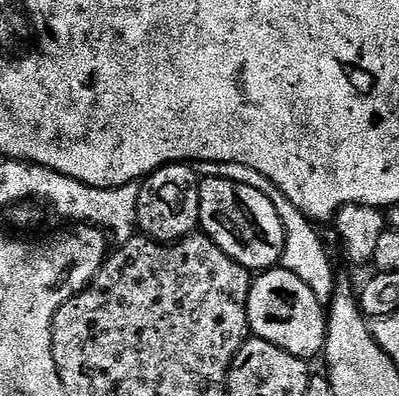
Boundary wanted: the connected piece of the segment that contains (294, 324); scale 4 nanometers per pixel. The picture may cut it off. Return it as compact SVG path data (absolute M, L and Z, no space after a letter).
M276 267L263 272L251 282L249 299L247 300L247 324L250 332L256 337L265 339L265 343L273 343L273 347L281 347L281 351L289 351L289 355L300 357L310 362L327 348L327 315L324 302L313 295L306 283L301 283L293 271Z

